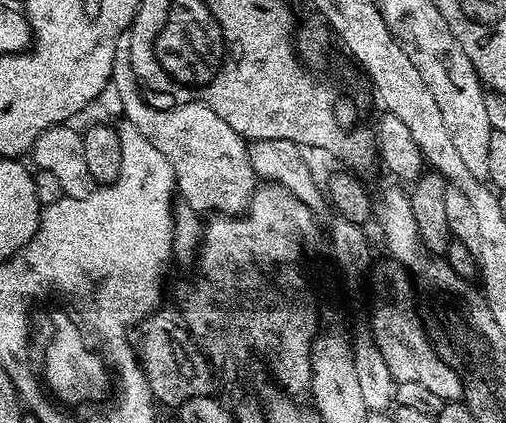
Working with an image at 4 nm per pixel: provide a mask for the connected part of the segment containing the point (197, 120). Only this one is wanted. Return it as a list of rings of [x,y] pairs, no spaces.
[[[129,33],[118,34],[110,73],[112,84],[116,92],[120,92],[125,121],[131,122],[148,144],[164,152],[174,173],[177,197],[187,201],[201,216],[245,214],[256,189],[256,175],[250,164],[247,141],[232,132],[232,128],[228,128],[228,124],[224,124],[224,120],[220,120],[220,116],[203,102],[179,102],[170,104],[167,110],[149,106],[142,99],[143,91],[130,63],[130,48]]]

